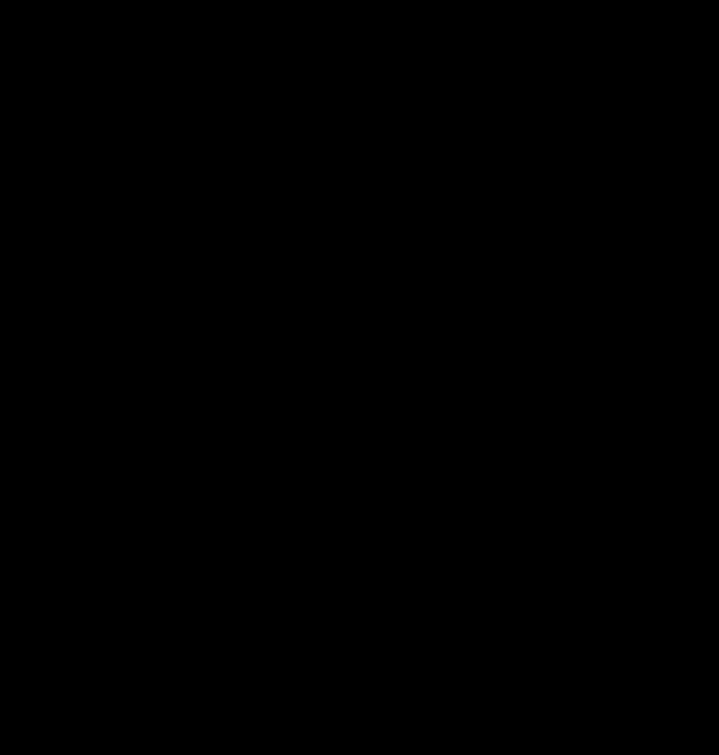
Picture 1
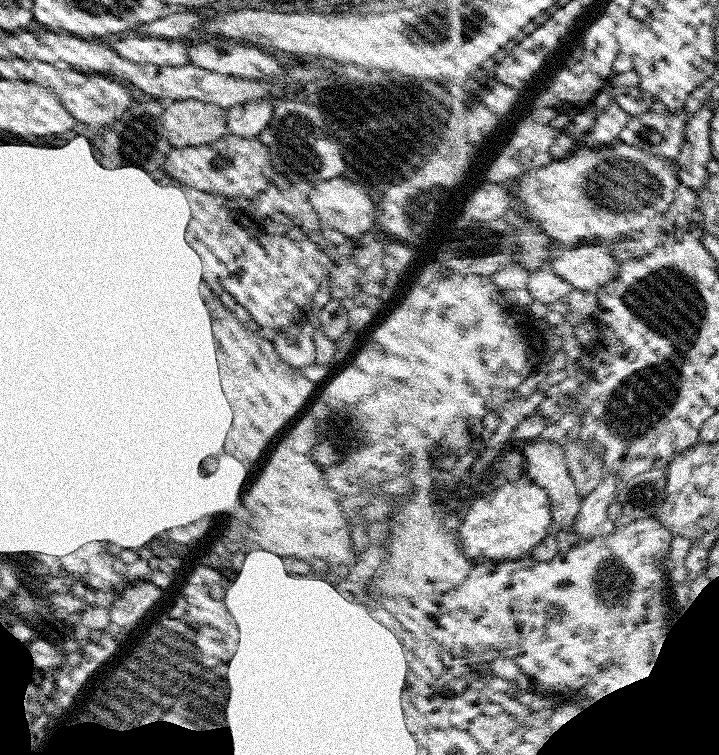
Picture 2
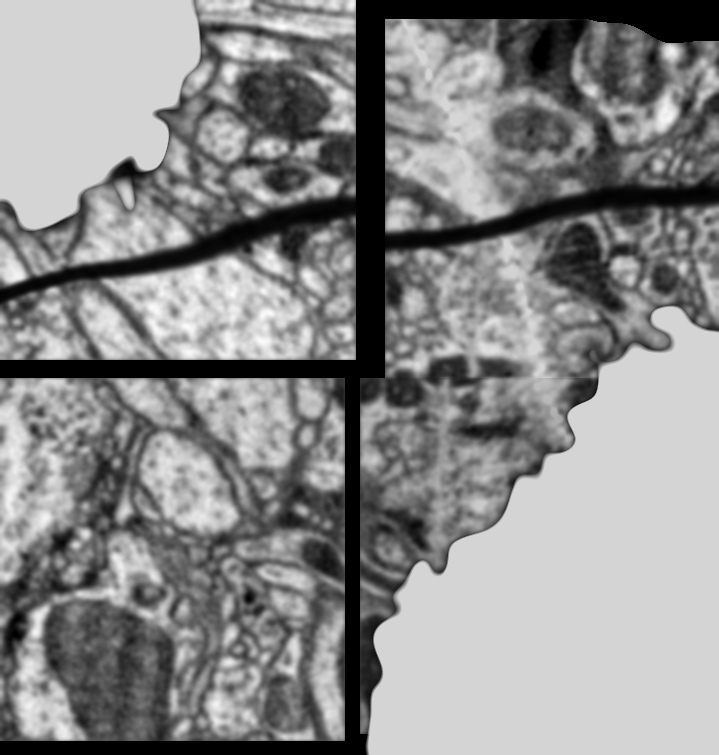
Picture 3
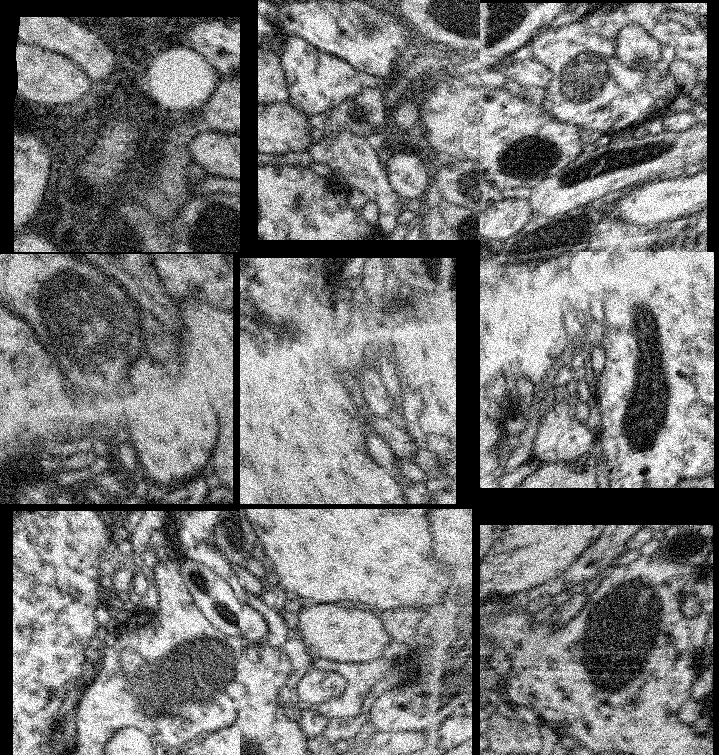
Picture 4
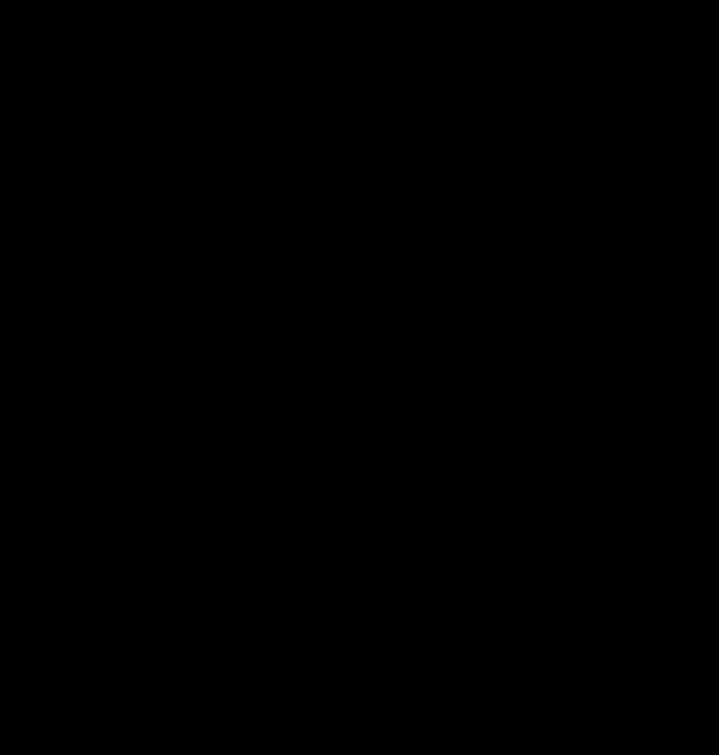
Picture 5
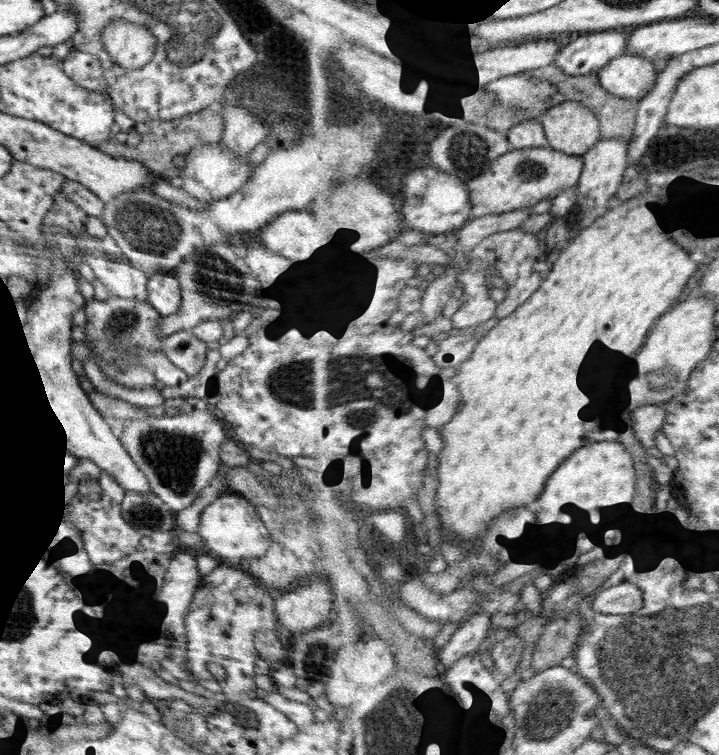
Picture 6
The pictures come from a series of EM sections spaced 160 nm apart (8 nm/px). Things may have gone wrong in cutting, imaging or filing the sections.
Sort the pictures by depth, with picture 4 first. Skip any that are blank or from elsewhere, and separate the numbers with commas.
4, 2, 6, 3

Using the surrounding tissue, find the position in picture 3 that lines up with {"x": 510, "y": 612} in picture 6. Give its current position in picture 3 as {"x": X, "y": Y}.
{"x": 258, "y": 590}

